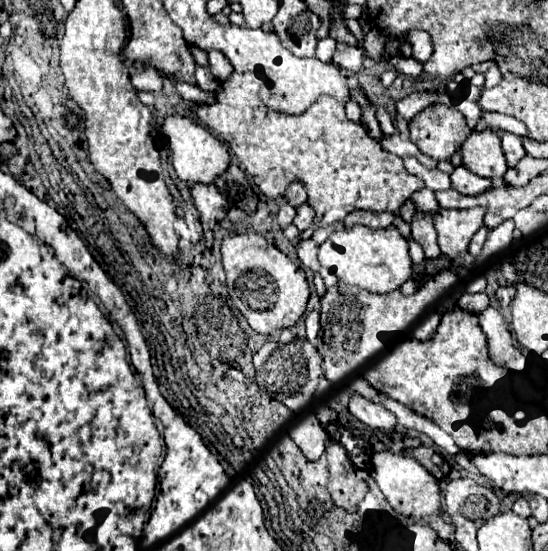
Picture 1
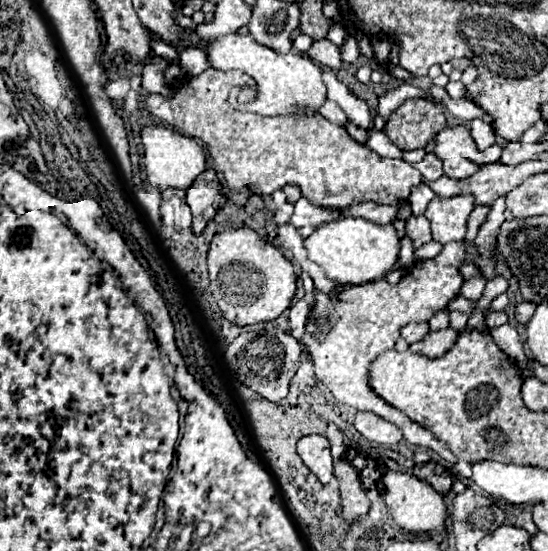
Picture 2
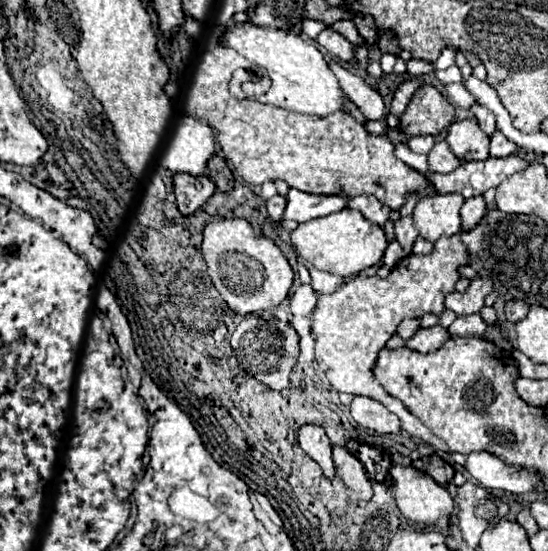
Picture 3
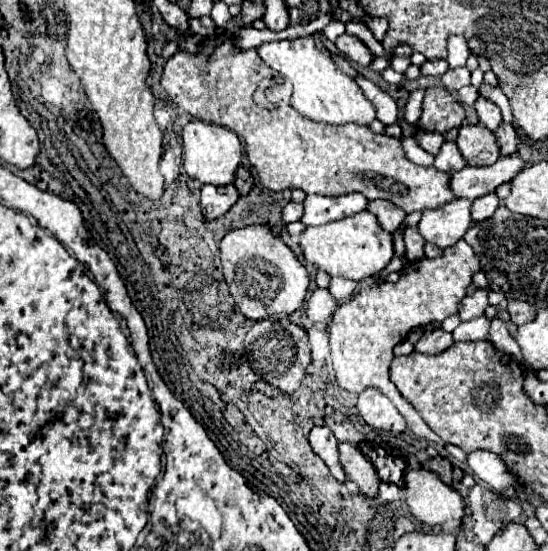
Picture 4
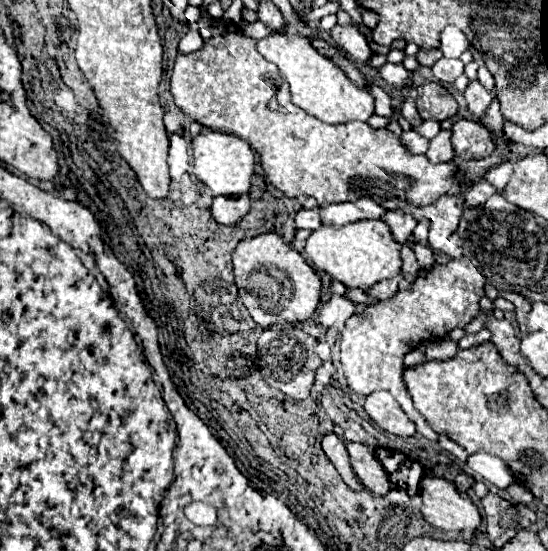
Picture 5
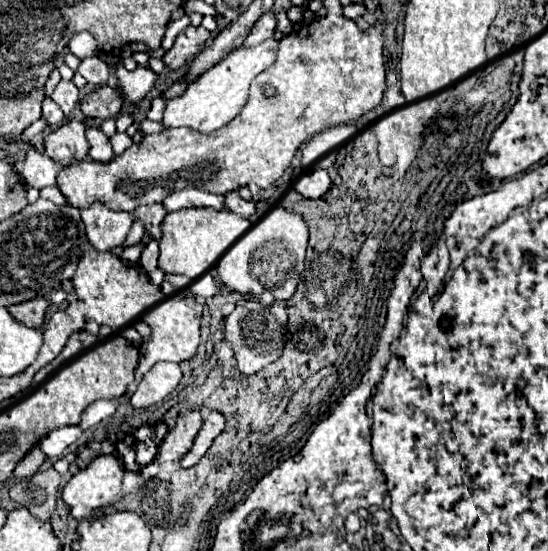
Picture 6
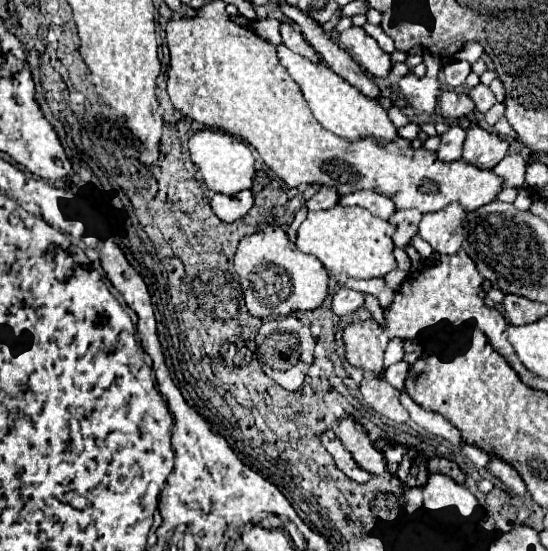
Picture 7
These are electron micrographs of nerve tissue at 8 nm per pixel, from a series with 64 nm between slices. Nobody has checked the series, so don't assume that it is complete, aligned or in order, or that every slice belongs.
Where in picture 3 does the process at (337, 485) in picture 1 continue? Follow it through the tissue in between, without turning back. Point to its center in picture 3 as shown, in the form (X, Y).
(353, 473)

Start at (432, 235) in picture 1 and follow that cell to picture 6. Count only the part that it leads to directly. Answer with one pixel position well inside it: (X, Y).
(131, 255)

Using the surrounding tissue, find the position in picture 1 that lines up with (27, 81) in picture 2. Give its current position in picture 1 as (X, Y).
(24, 90)

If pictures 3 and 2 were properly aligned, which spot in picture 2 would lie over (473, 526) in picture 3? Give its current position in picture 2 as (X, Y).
(473, 534)

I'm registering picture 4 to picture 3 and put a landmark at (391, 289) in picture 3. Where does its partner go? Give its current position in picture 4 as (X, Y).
(400, 292)

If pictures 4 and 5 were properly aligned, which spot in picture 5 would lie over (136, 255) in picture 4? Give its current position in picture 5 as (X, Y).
(144, 262)

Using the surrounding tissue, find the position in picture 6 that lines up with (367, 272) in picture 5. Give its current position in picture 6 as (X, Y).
(192, 264)

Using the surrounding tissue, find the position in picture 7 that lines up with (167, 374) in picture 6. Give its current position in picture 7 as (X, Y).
(371, 393)

